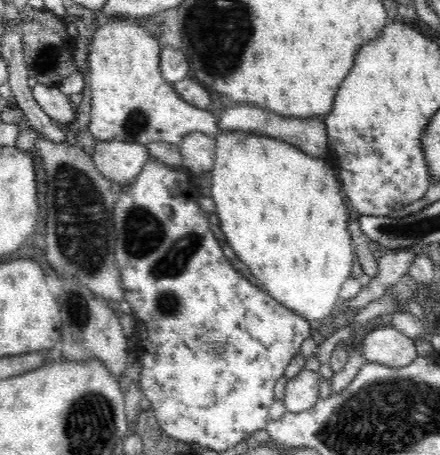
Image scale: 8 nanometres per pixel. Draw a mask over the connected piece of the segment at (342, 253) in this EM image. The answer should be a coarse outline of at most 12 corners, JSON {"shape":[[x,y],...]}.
{"shape":[[220,132],[214,221],[308,323],[352,274],[324,158]]}

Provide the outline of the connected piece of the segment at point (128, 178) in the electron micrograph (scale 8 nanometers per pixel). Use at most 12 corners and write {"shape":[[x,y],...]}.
{"shape":[[97,142],[92,158],[106,178],[136,180],[150,156],[143,144]]}

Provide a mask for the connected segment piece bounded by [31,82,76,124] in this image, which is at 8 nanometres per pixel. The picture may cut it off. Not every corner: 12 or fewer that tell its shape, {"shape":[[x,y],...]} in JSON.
{"shape":[[37,82],[34,99],[53,122],[70,124],[76,106],[59,87]]}

